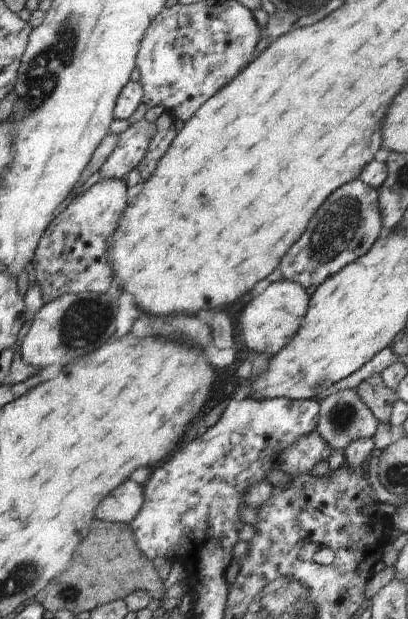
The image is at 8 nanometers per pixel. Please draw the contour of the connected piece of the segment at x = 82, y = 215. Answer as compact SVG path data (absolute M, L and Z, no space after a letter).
M126 179L99 180L81 196L74 198L47 226L30 265L35 269L36 284L41 288L45 304L63 294L103 294L109 290L115 274L107 260L107 240L115 234L121 215L127 208L127 188Z

